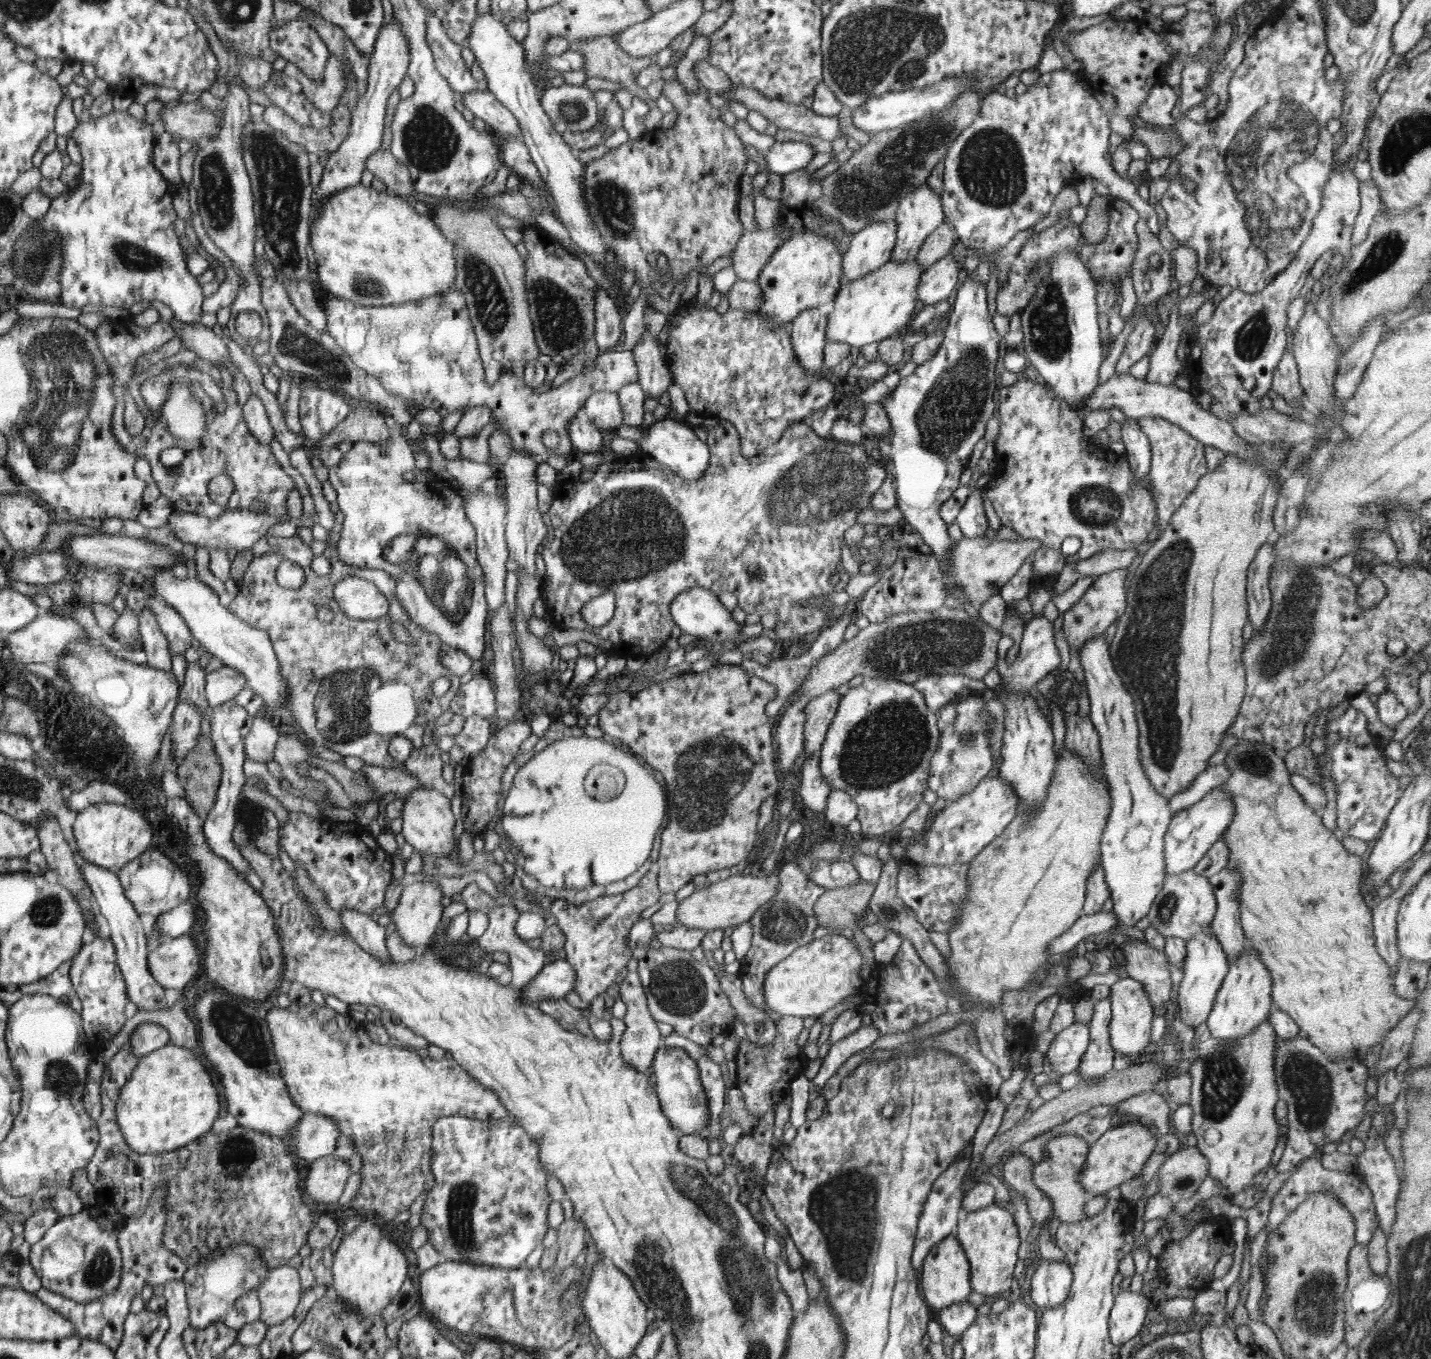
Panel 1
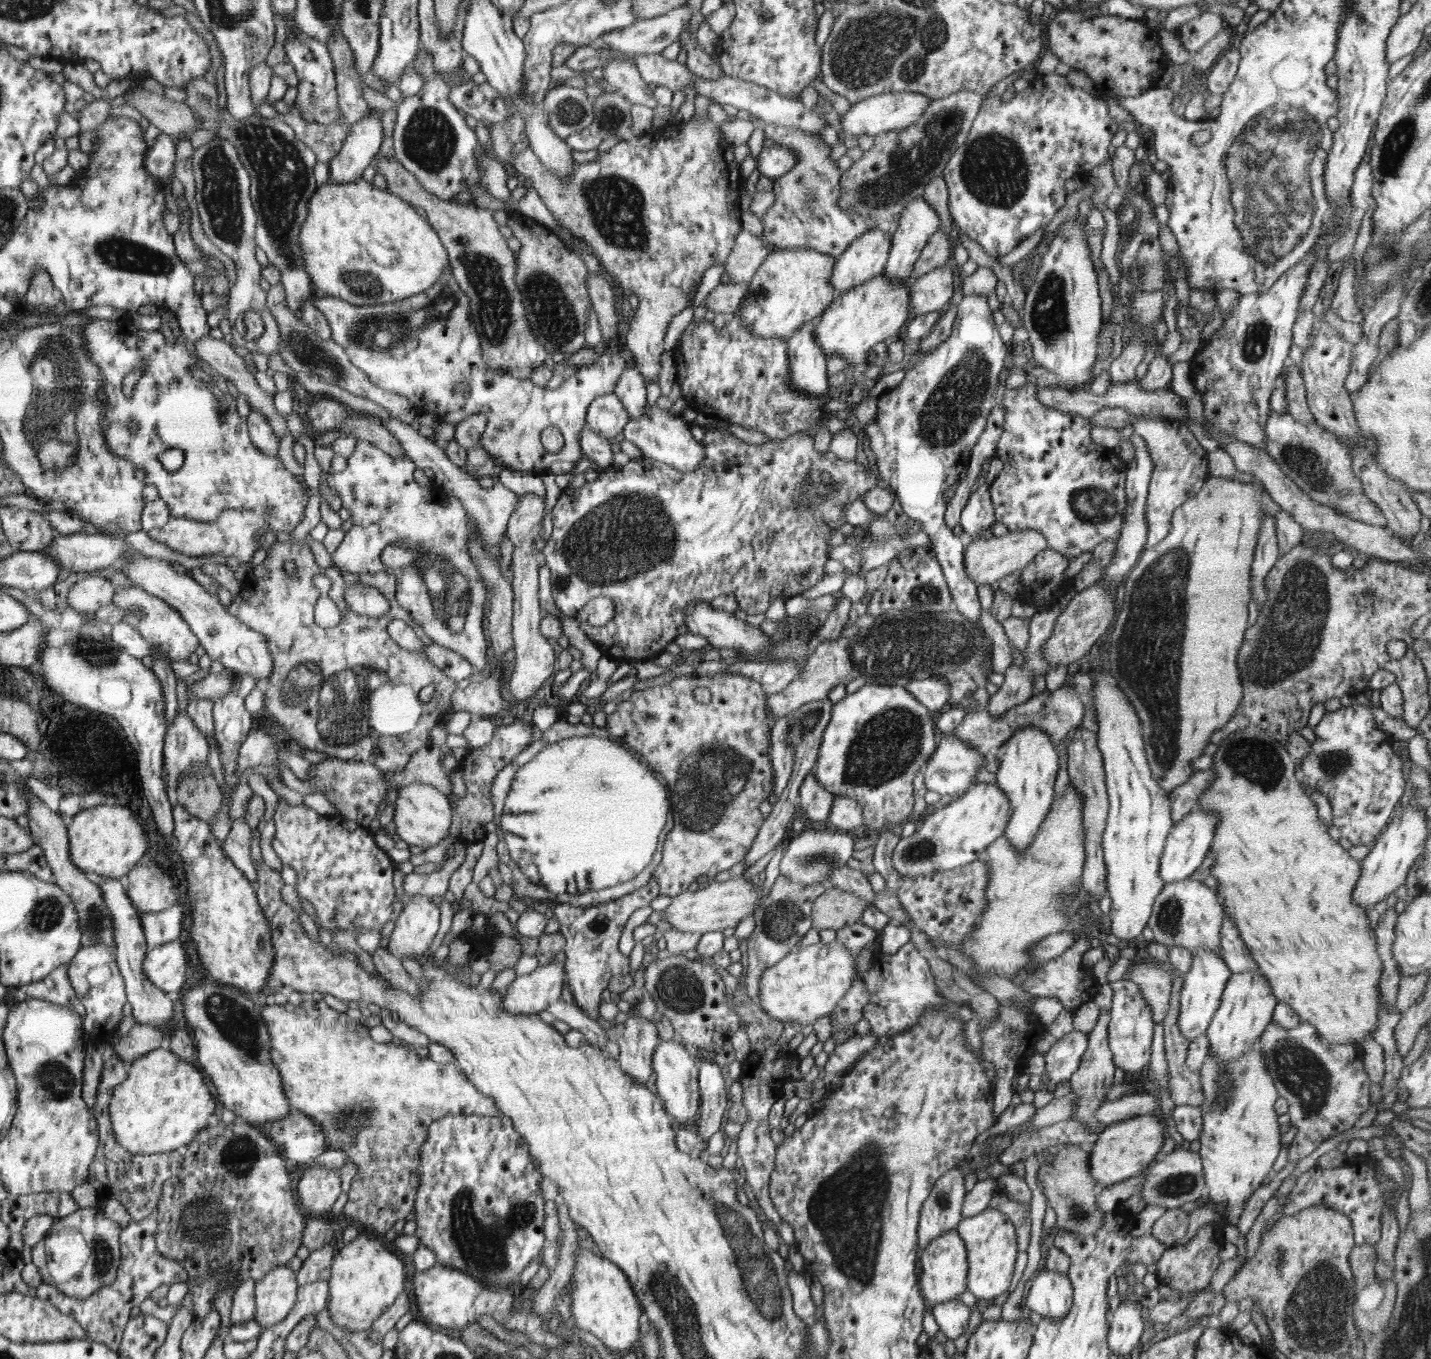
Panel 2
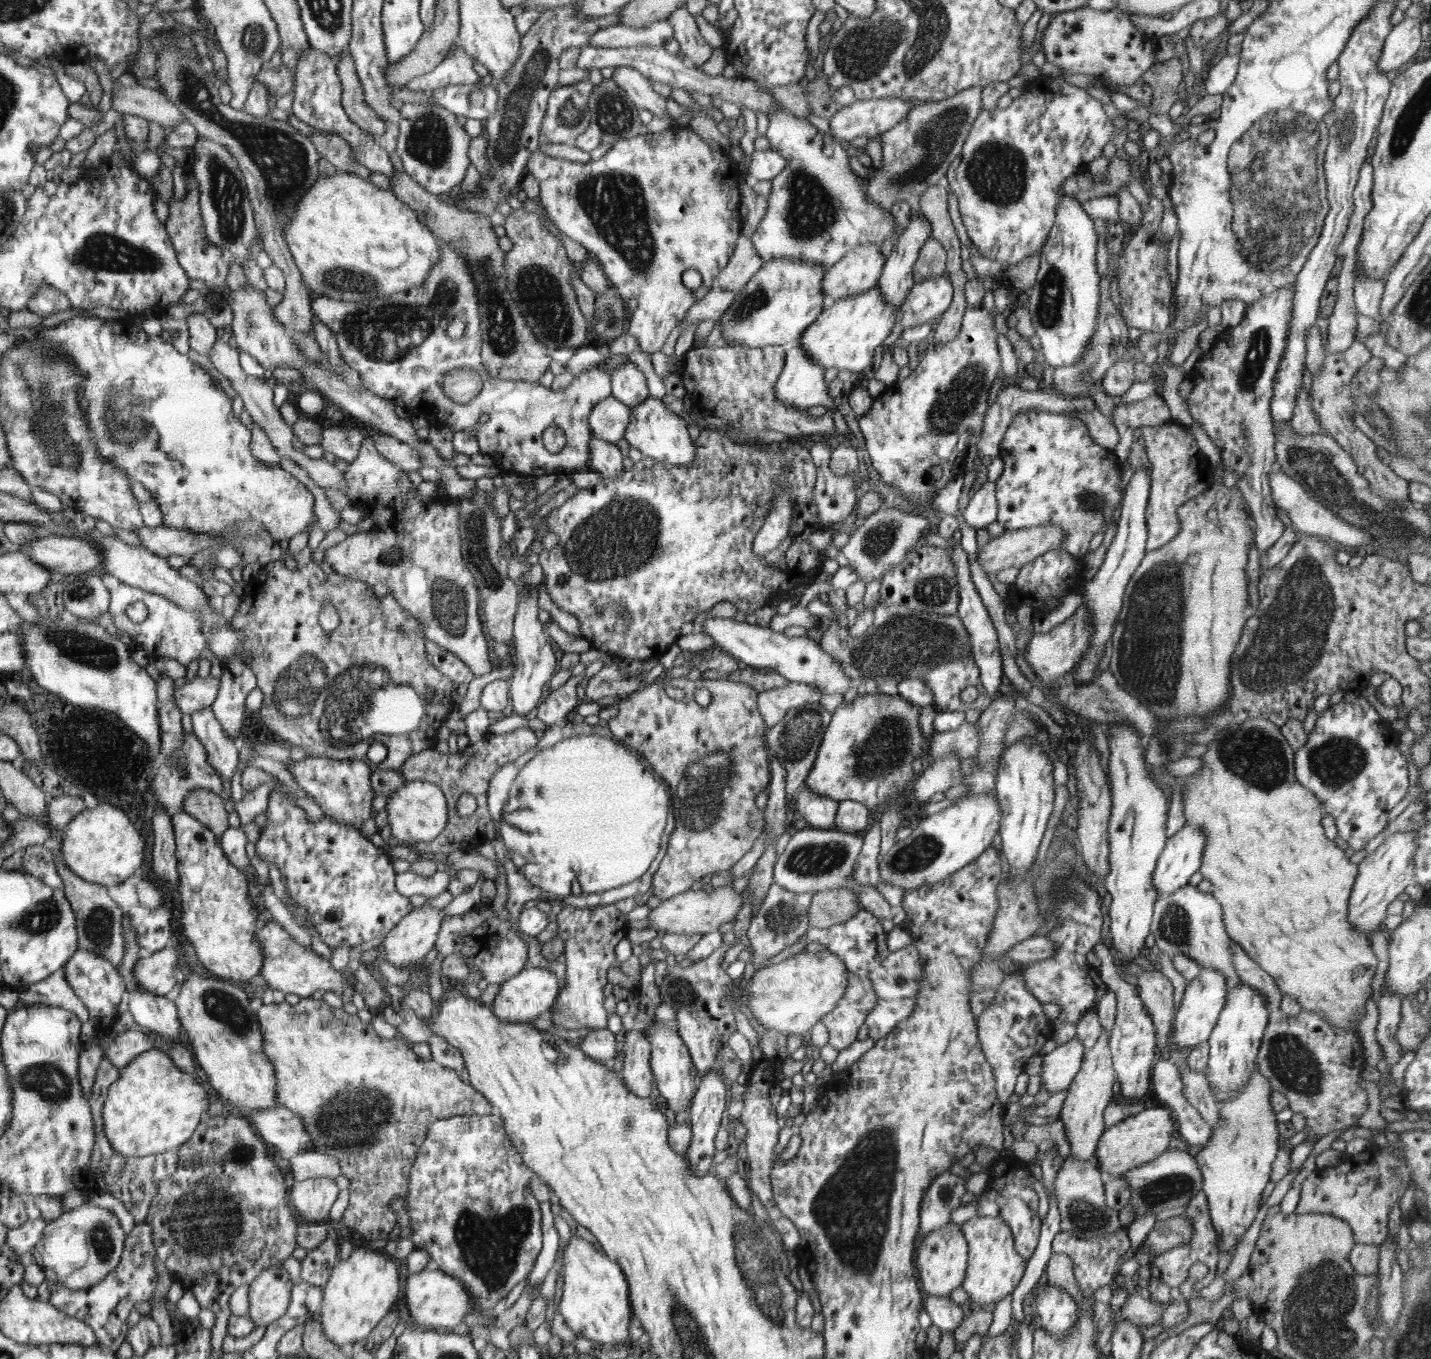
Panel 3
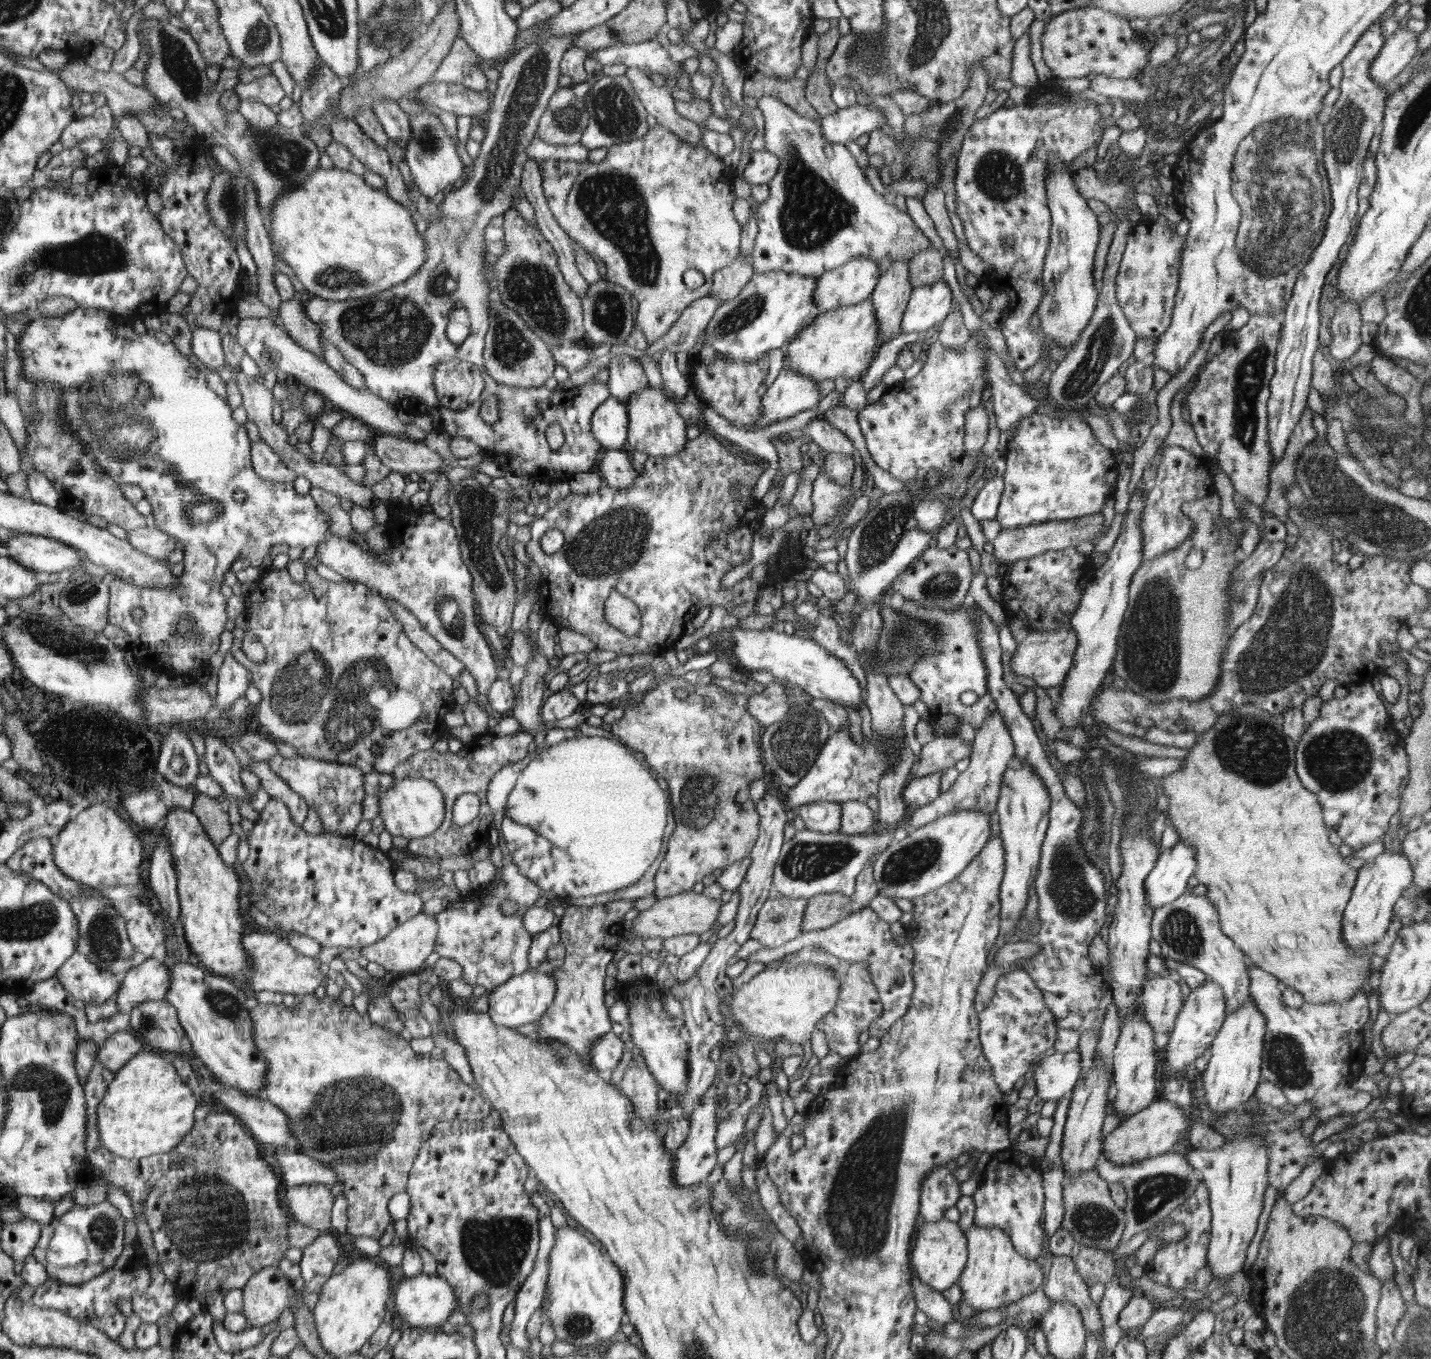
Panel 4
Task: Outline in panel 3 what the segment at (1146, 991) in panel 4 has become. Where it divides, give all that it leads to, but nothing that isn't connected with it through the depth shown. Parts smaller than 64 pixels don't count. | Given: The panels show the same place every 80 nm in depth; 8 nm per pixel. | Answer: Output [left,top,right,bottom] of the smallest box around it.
[1136,970,1174,1058]

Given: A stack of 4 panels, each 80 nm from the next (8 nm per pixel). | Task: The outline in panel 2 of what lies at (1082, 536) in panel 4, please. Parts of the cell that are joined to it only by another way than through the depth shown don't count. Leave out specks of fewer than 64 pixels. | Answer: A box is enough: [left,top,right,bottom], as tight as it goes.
[963,530,1048,586]

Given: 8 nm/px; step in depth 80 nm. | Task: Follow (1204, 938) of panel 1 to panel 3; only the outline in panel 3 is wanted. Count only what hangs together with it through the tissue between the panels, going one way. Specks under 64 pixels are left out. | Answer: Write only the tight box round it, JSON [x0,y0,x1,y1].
[1173,967,1227,1056]

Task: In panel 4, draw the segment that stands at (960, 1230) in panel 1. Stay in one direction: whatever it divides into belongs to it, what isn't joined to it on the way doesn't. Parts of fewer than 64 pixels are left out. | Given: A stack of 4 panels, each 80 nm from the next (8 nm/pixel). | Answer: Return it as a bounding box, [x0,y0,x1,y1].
[960,1222,1043,1311]

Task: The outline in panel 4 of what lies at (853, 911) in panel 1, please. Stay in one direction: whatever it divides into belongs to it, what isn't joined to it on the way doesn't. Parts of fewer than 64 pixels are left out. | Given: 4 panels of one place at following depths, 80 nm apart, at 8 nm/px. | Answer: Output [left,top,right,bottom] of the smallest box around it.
[802,893,852,933]

